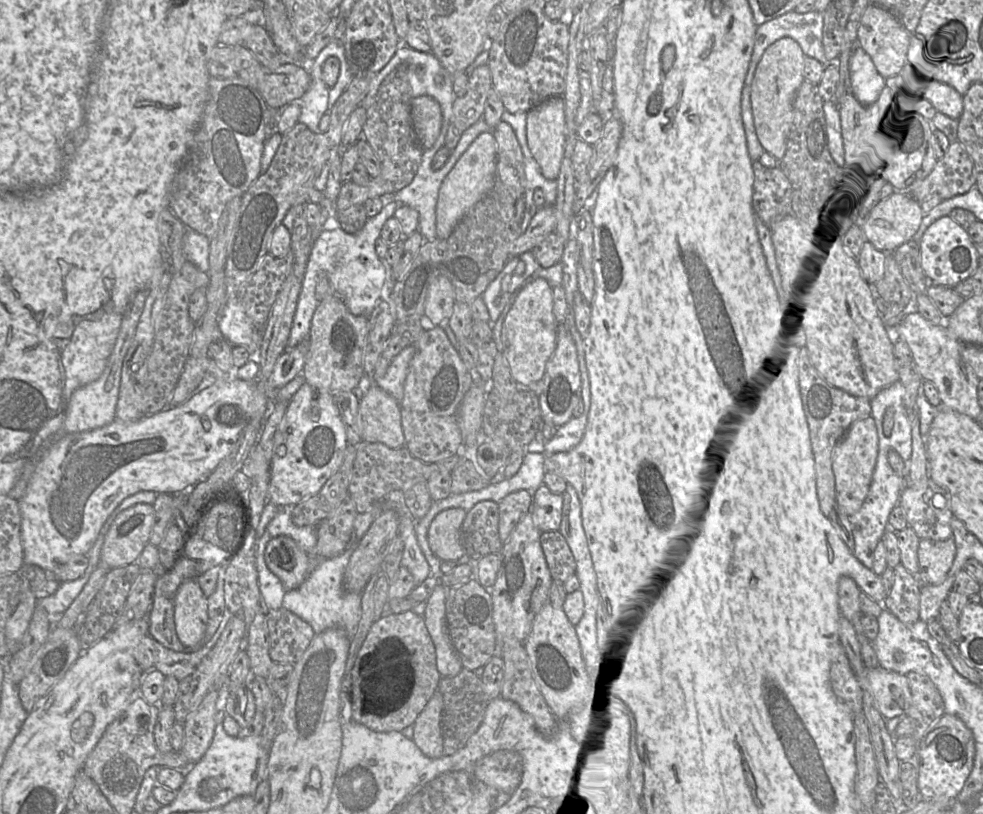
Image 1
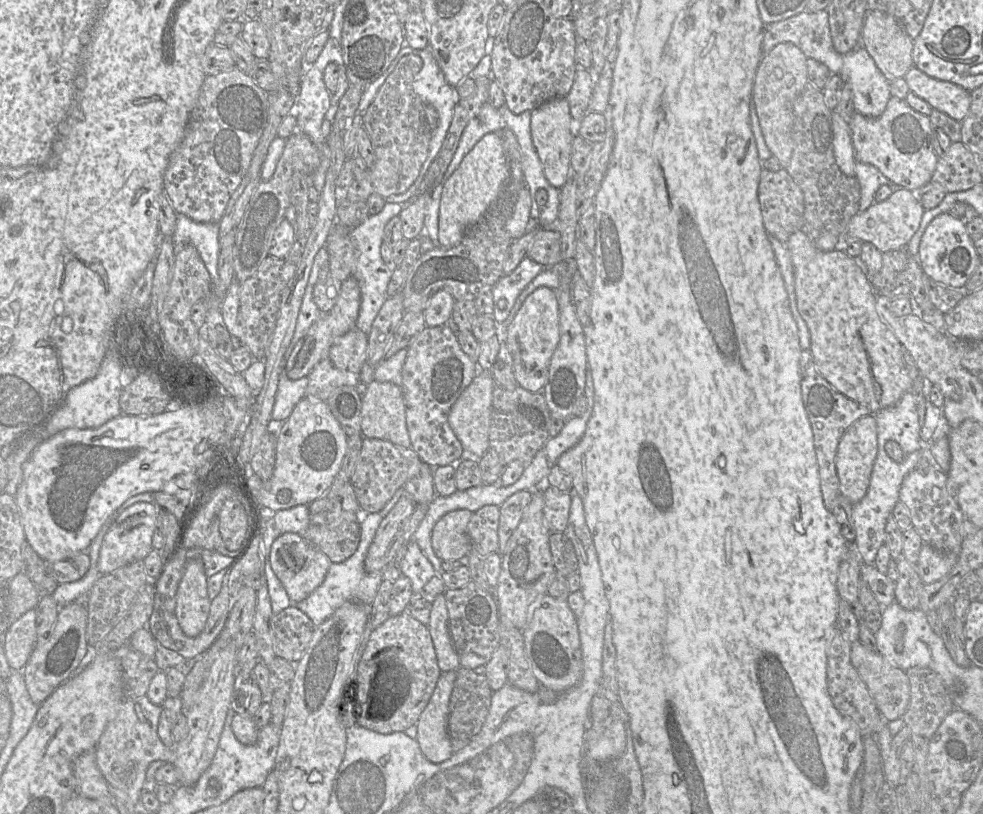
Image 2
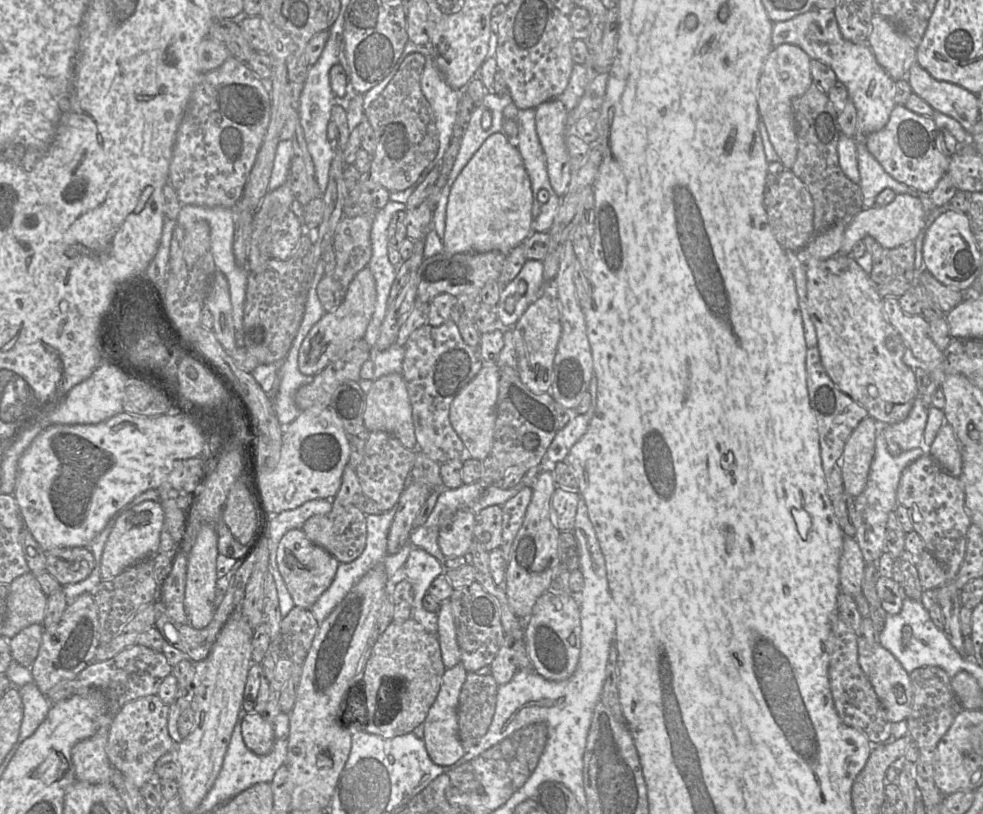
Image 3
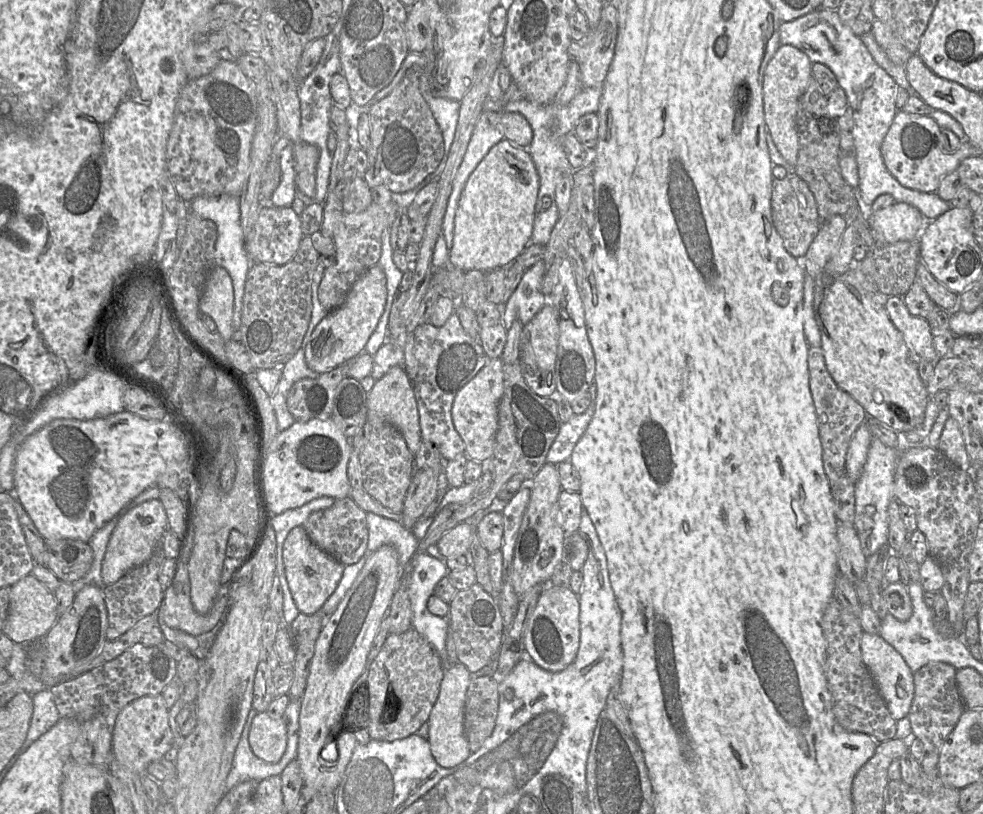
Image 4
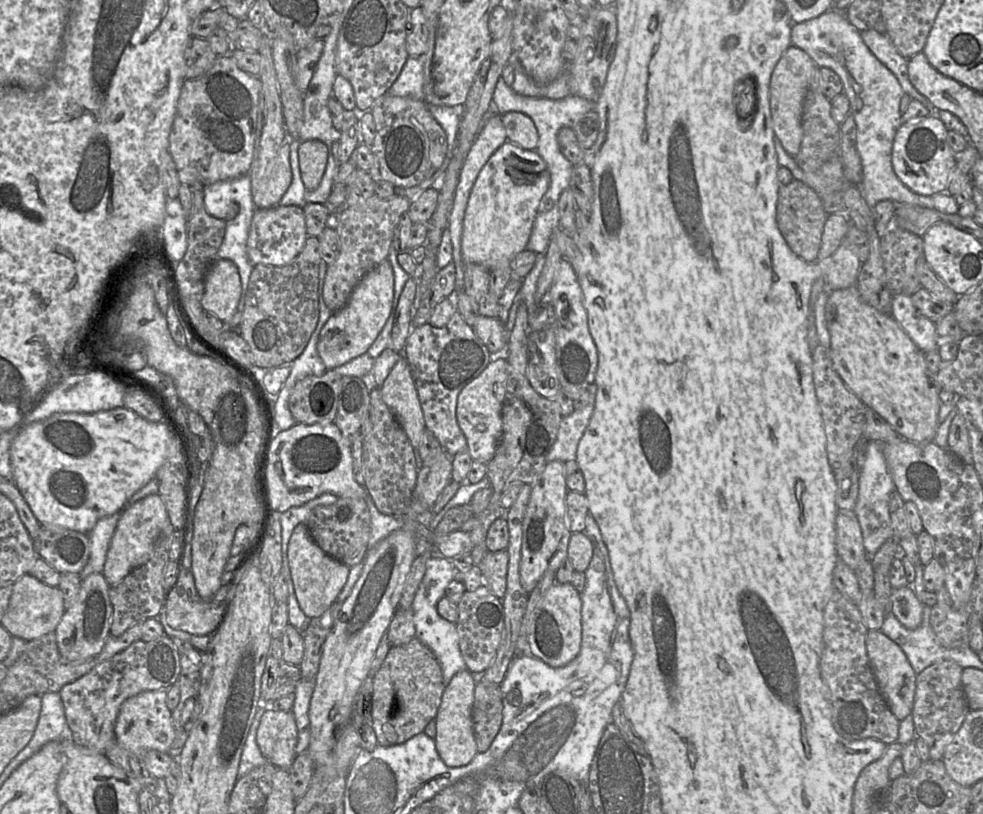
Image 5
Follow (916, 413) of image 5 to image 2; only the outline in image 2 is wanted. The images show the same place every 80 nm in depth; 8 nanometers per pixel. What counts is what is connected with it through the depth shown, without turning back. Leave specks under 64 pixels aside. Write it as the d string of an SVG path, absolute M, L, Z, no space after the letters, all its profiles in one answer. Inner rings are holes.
M805 229L794 232L786 240L786 248L790 253L793 275L794 275L794 302L801 318L806 322L811 332L811 351L814 356L814 363L820 374L840 393L854 400L860 405L869 409L870 414L875 414L880 410L891 407L908 391L910 391L913 380L909 377L903 362L904 347L895 336L890 327L879 317L876 311L876 297L869 275L859 258L850 257L842 247L830 252L820 251L814 244L814 238Z

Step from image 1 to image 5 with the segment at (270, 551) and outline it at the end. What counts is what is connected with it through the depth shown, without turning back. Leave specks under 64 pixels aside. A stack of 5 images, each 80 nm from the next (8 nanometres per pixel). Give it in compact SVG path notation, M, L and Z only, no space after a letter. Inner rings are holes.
M305 523L294 528L287 555L294 591L301 610L308 618L320 616L337 599L347 581L350 567L327 555L315 543Z

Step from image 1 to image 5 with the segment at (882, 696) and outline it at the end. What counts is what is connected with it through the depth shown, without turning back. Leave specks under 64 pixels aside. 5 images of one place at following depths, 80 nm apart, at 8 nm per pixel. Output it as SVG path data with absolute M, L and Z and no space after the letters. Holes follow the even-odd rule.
M868 630L866 649L870 666L881 693L891 712L899 721L902 721L911 715L913 710L917 674L901 647L881 630Z

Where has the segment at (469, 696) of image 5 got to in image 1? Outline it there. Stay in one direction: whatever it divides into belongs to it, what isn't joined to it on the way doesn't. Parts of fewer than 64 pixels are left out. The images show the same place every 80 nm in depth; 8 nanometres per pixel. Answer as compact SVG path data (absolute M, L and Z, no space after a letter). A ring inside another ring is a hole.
M436 690L413 724L413 741L424 755L431 759L444 756L441 732L442 694Z

